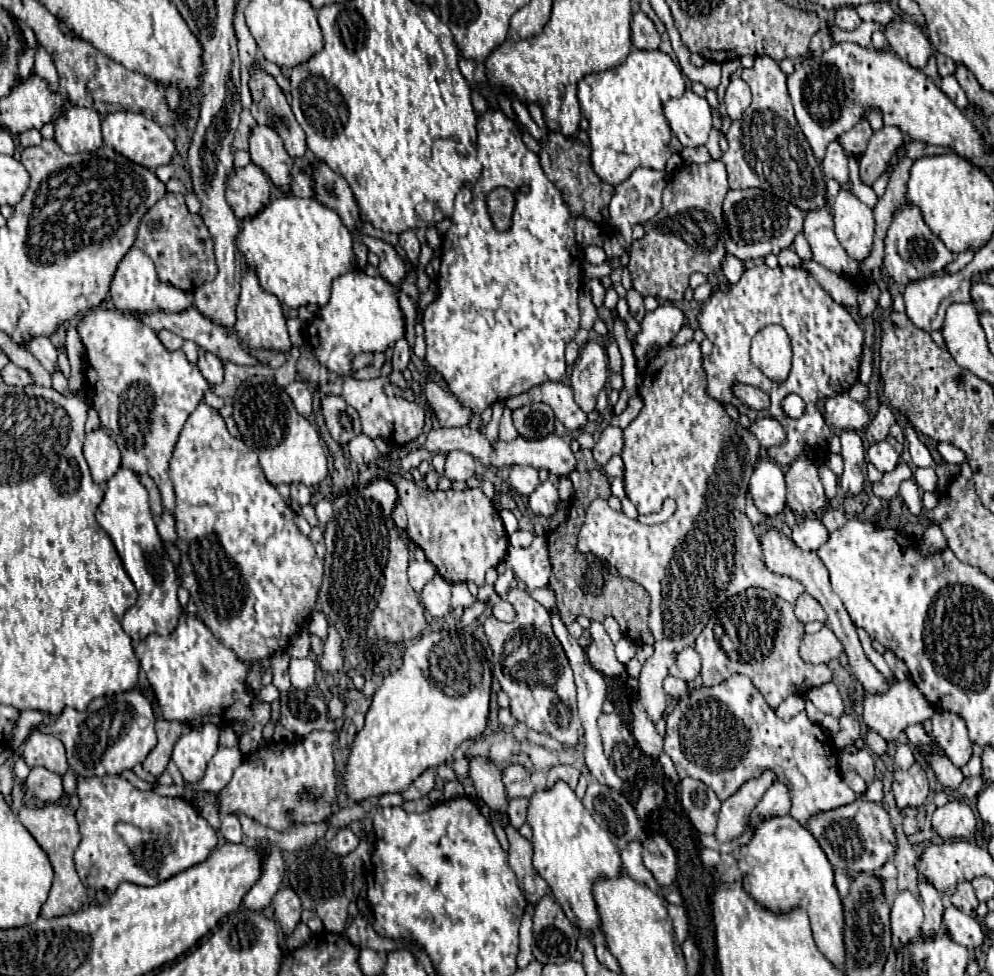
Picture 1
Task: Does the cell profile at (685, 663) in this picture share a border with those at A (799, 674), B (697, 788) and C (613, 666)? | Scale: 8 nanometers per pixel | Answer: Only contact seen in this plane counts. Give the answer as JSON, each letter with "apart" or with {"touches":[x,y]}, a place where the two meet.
{"A":{"touches":[700,659]},"B":"apart","C":"apart"}

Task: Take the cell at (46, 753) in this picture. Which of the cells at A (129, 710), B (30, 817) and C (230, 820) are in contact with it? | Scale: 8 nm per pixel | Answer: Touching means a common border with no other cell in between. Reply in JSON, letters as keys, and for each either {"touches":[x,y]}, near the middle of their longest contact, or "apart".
{"A":{"touches":[64,749]},"B":"apart","C":"apart"}

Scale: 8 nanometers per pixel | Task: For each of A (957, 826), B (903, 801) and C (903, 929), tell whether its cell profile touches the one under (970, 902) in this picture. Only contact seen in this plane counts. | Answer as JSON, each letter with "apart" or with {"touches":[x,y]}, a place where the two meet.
{"A":"apart","B":"apart","C":"apart"}

